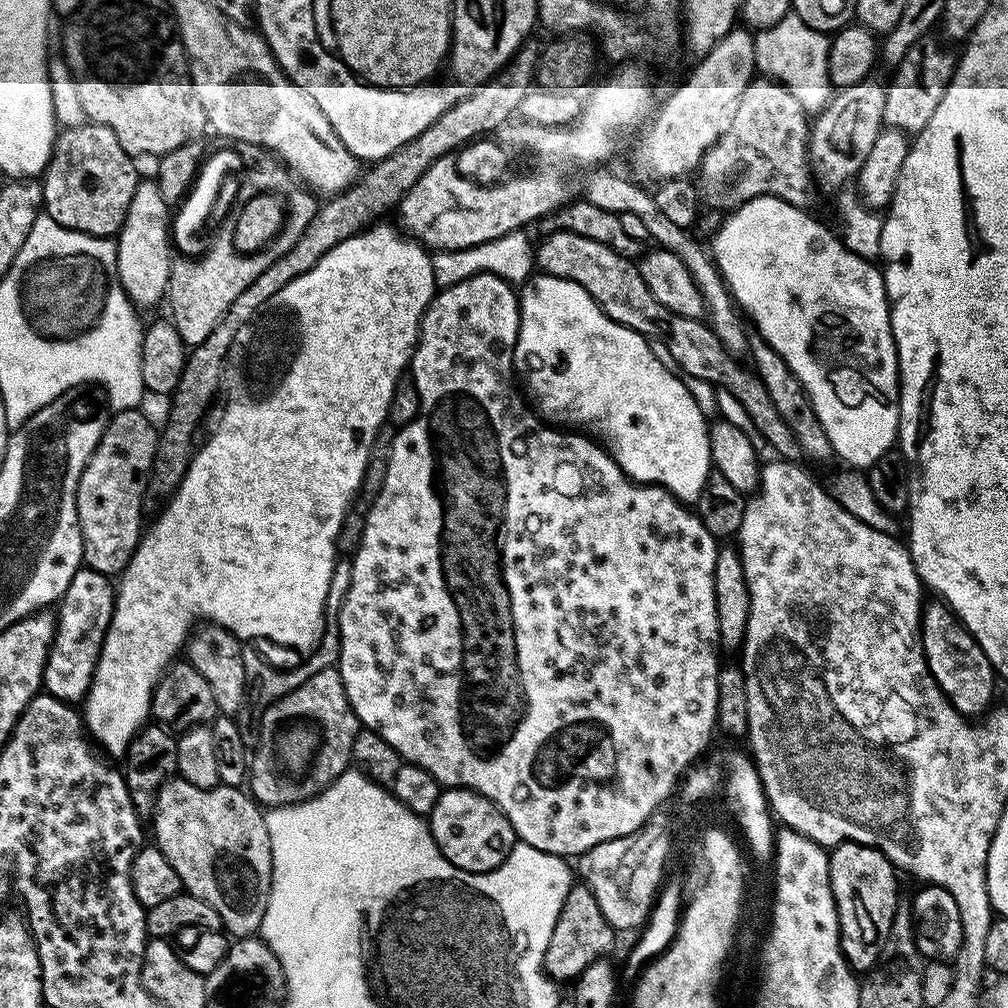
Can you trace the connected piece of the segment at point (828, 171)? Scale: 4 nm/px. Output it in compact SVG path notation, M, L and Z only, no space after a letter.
M869 78L854 86L839 89L833 95L829 105L811 121L808 133L808 163L810 176L820 188L832 194L839 193L859 172L870 146L885 127L884 111L886 110L885 85L875 84Z

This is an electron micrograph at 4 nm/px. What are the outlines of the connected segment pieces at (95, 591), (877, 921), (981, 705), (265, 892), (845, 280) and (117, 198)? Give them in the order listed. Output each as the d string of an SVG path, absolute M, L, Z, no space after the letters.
M81 566L74 578L70 578L70 586L66 586L58 601L60 612L55 613L56 633L44 667L42 688L47 695L73 706L79 705L87 697L115 605L116 588L113 581L98 570Z
M838 844L831 849L830 886L834 890L836 909L840 919L840 945L853 969L872 970L879 965L888 945L890 926L898 897L896 897L897 869L876 848L865 844Z
M939 598L923 605L920 614L920 641L930 674L942 694L962 715L969 718L983 717L993 707L992 695L996 692L998 677L990 658L966 630L966 626L952 609Z
M173 778L167 780L157 792L152 818L152 828L156 831L155 847L160 848L170 866L174 866L181 889L214 906L221 925L233 937L243 938L259 933L272 889L270 834L266 830L261 805L243 787L231 788L228 784L219 783L214 788L199 788L185 780Z
M756 196L752 200L745 200L736 210L737 212L717 230L716 237L712 240L712 248L710 244L710 255L716 262L716 269L723 276L732 299L742 309L743 315L752 316L753 322L756 323L755 331L783 358L786 366L790 366L798 382L802 382L814 406L814 414L818 414L818 422L822 422L822 430L826 430L826 438L830 438L833 453L837 457L841 456L848 463L845 465L853 469L871 468L874 462L878 462L878 458L882 458L882 454L890 451L895 445L892 443L897 443L900 431L900 363L896 357L896 343L892 337L883 271L873 261L864 260L851 252L836 234L835 237L811 216L811 211L794 206L782 198Z
M89 122L77 128L63 129L57 135L56 144L52 147L52 157L42 173L43 211L63 228L91 236L115 237L124 224L131 198L134 197L138 183L136 164L137 161L126 150L122 150L114 130L106 126Z

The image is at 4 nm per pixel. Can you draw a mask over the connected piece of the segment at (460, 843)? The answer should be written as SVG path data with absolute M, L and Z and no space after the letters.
M468 788L441 791L430 817L430 827L441 854L464 872L493 872L518 843L516 832L500 813L500 807Z

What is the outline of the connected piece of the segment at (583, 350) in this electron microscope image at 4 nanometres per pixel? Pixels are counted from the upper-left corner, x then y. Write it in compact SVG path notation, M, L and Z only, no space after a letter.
M536 274L519 289L518 299L520 302L520 329L516 339L516 349L512 355L512 363L515 375L518 377L536 415L557 429L575 430L595 440L597 444L610 453L614 462L618 462L620 469L637 484L658 484L685 505L695 505L709 472L713 471L710 442L708 441L710 424L704 411L698 406L698 402L694 402L690 390L686 390L683 379L673 369L662 366L662 362L658 362L653 345L645 337L639 336L634 330L630 330L609 318L600 309L598 302L594 302L594 298L590 298L590 294L586 294L586 290L582 290L582 286L578 286L578 282L570 282L566 278L558 278L557 276Z

